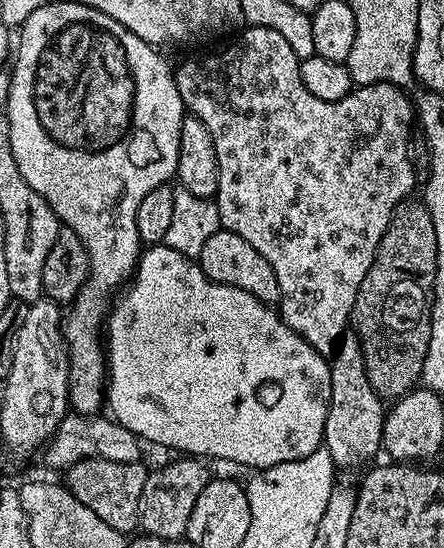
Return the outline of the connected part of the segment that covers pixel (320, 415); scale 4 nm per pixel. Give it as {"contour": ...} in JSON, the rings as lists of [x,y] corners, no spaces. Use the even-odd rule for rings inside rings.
{"contour":[[[165,245],[147,246],[139,254],[138,266],[134,268],[134,274],[125,284],[121,295],[122,300],[119,303],[117,300],[108,311],[108,411],[110,407],[109,414],[114,422],[124,425],[124,429],[141,437],[147,444],[159,443],[186,457],[227,459],[242,467],[254,467],[250,469],[284,465],[284,461],[300,461],[317,447],[323,446],[332,397],[332,377],[327,356],[316,353],[316,349],[312,349],[304,337],[297,335],[271,304],[261,303],[252,297],[252,293],[244,293],[244,289],[212,281],[202,272],[198,262]]]}

